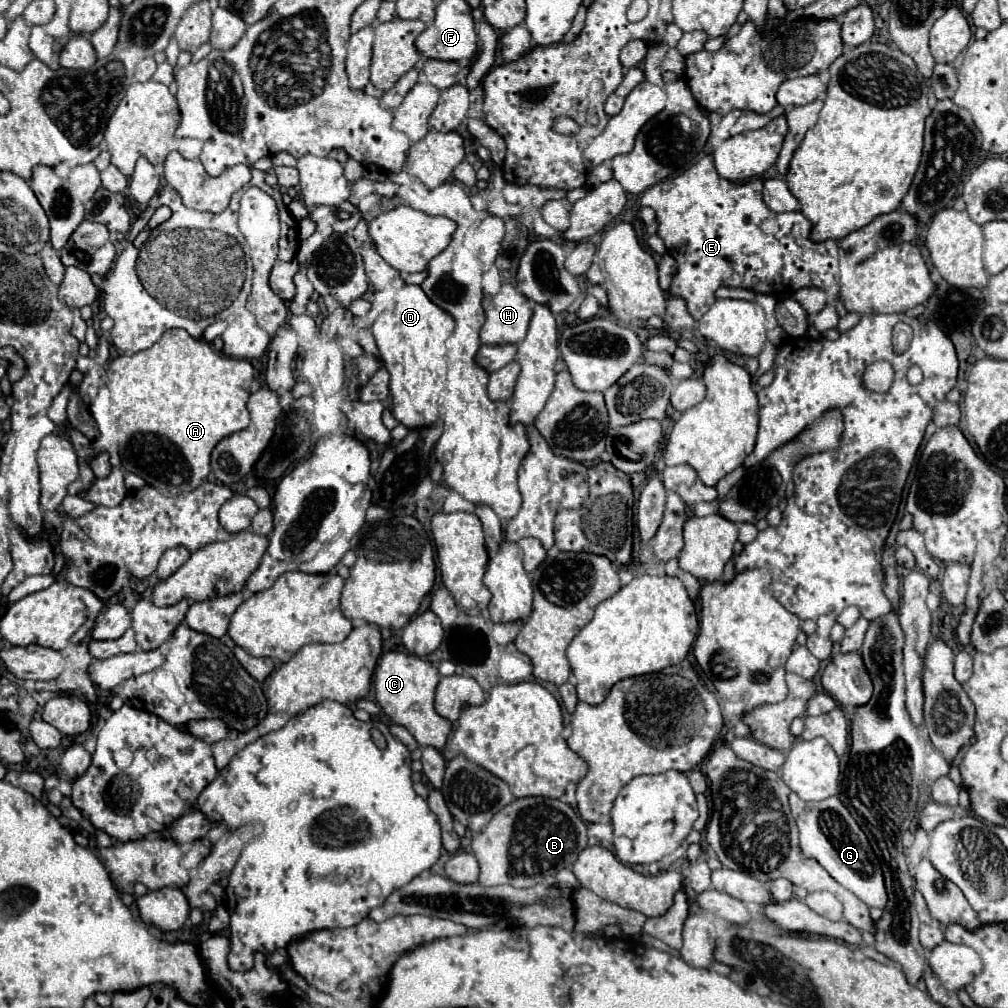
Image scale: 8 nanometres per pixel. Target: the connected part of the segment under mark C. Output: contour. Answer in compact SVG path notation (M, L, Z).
M384 652L373 672L375 701L381 710L395 722L409 730L415 736L421 748L431 746L439 752L445 750L445 744L453 732L453 724L439 716L435 710L435 690L439 684L439 672L431 668L423 658L407 656L403 652Z

